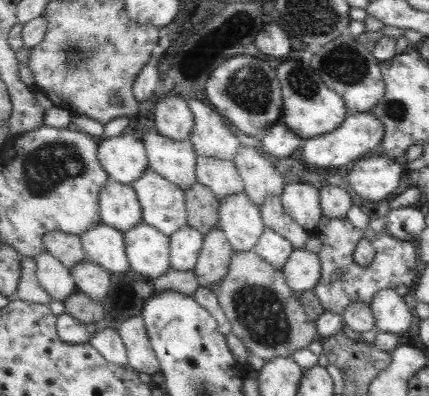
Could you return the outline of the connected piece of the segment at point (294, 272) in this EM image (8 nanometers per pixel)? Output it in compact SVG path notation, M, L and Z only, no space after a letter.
M293 248L280 269L287 286L294 292L312 290L319 280L320 264L317 254Z

